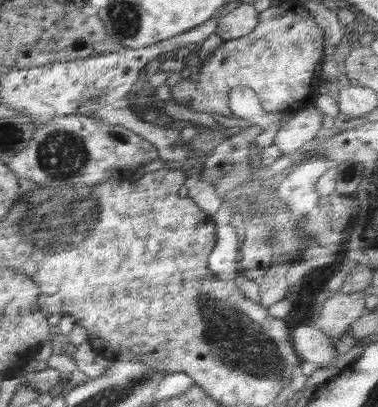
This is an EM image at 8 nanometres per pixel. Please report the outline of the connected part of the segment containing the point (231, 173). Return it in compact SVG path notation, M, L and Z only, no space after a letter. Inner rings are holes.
M253 125L236 136L224 138L217 147L211 150L203 163L204 173L202 179L215 186L217 197L222 199L229 191L233 191L237 185L245 183L245 179L251 174L249 165L249 143L259 136L263 130ZM217 165L221 166L217 168Z

